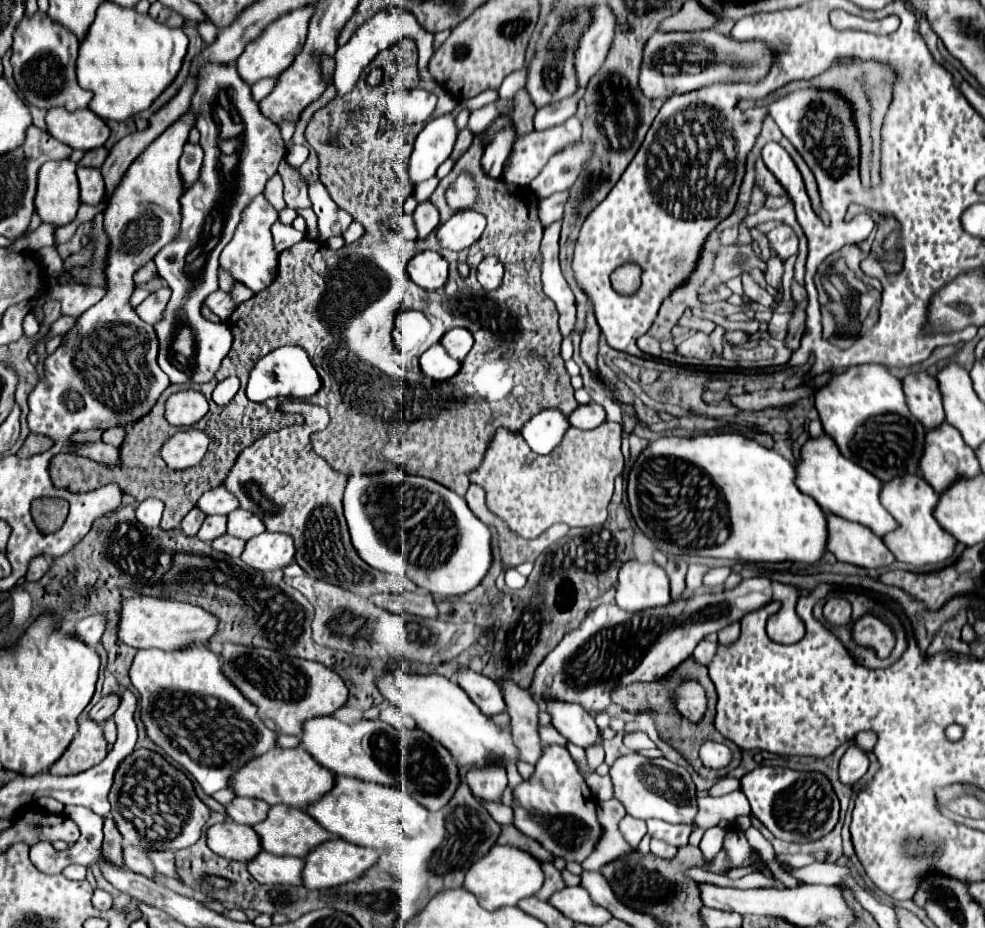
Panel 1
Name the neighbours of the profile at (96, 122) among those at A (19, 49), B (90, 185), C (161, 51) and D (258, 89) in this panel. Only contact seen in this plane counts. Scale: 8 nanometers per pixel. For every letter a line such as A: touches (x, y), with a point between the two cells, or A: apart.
A: touches (66, 109)
B: apart
C: touches (97, 114)
D: apart

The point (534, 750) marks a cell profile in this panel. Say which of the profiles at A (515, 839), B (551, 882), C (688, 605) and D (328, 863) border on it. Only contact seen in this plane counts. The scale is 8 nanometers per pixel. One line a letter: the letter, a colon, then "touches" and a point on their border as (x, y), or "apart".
A: apart
B: apart
C: touches (534, 699)
D: apart

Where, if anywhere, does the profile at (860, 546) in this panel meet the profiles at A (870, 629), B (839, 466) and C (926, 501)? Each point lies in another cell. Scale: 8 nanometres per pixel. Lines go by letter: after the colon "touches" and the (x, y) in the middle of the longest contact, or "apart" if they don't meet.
A: apart
B: touches (856, 522)
C: touches (888, 549)

